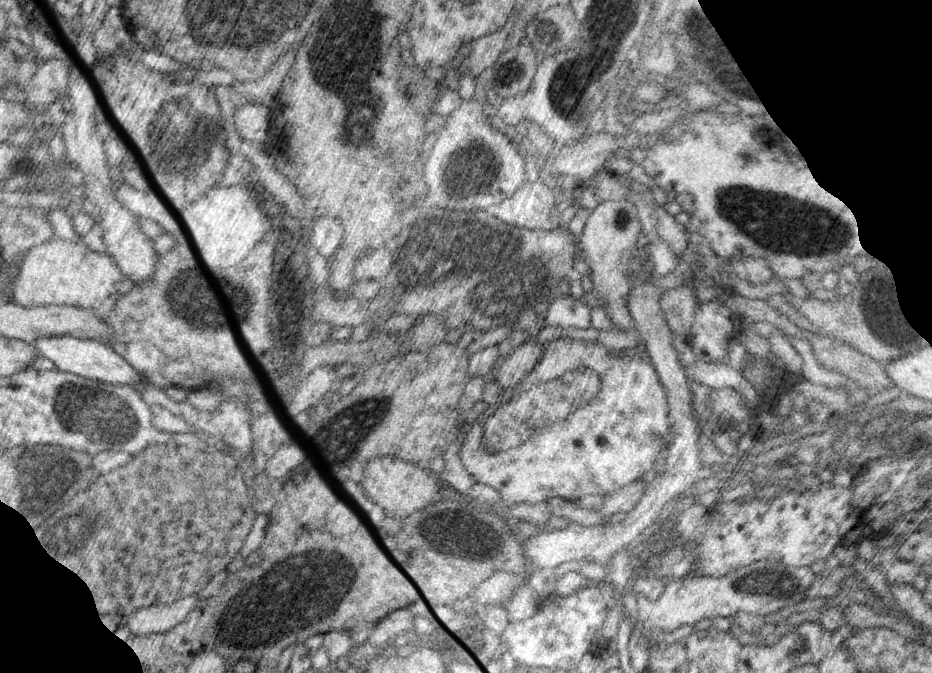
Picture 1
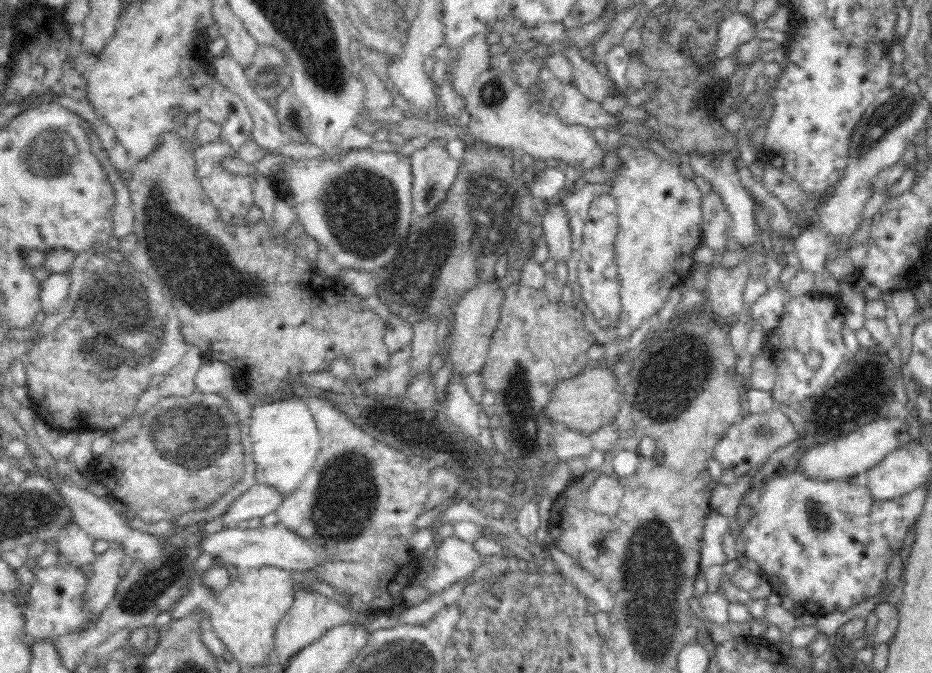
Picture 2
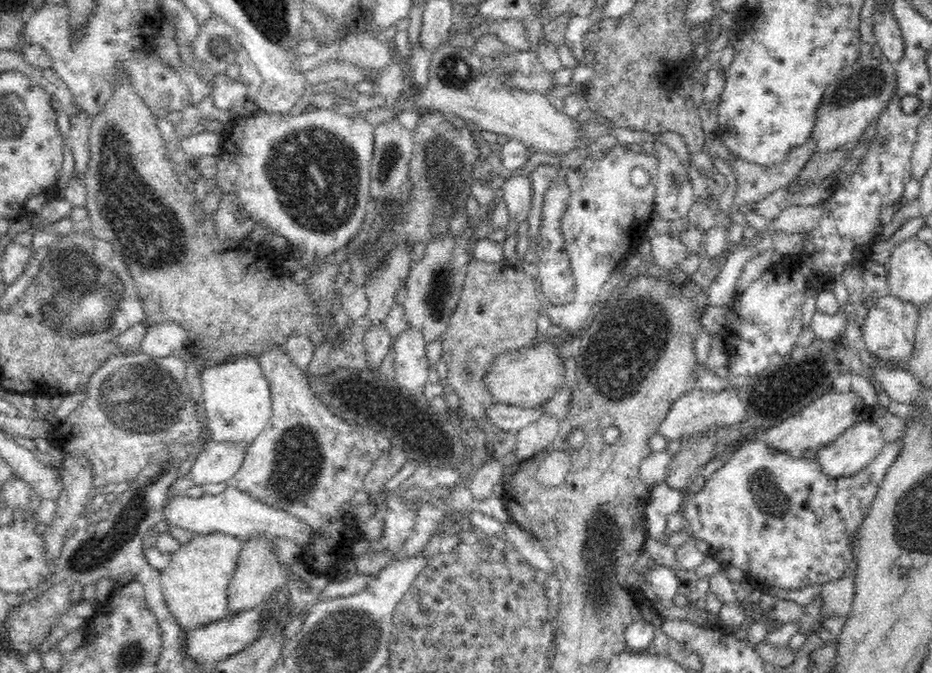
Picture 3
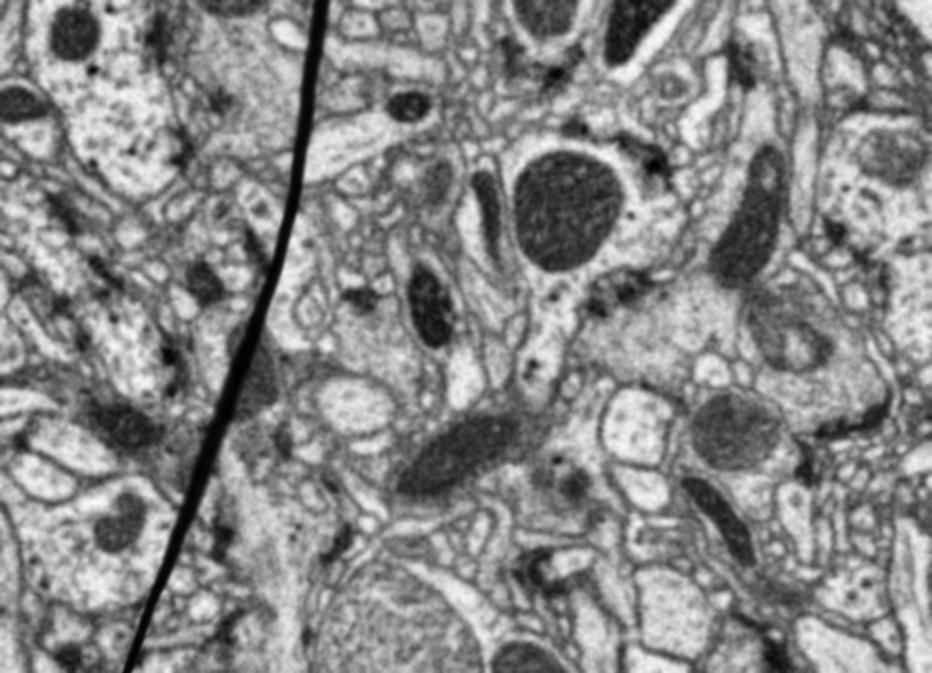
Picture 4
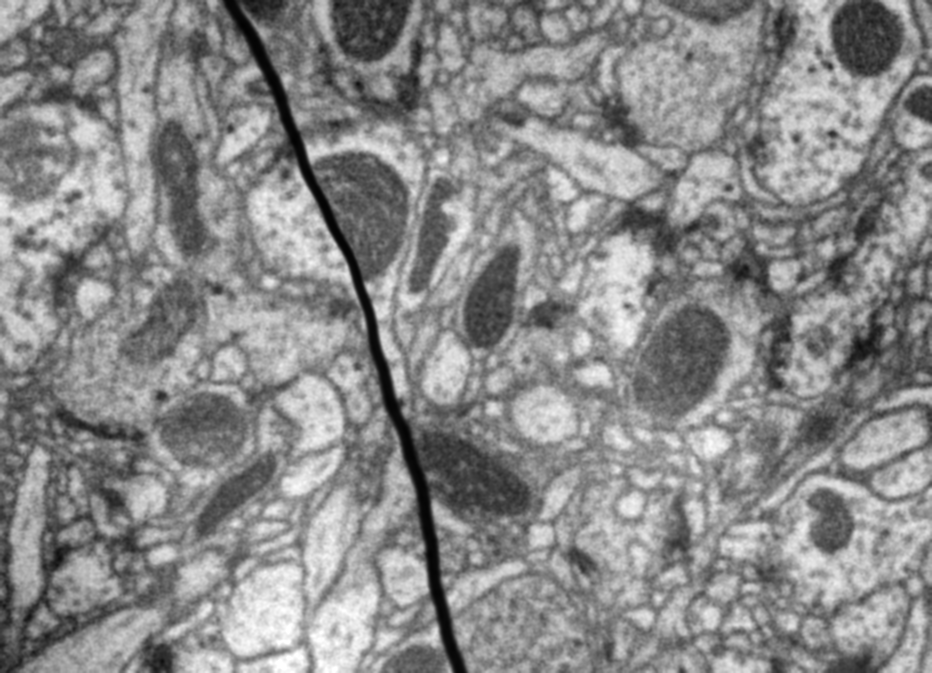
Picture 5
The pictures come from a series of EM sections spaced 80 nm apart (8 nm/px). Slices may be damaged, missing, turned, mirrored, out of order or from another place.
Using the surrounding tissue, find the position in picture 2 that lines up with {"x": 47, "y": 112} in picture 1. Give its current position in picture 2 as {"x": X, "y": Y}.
{"x": 106, "y": 564}

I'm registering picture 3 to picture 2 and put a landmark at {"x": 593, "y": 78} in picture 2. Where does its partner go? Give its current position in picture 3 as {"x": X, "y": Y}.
{"x": 549, "y": 50}

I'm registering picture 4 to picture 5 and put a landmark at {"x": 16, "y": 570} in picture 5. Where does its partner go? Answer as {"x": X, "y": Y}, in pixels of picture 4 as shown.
{"x": 916, "y": 571}

